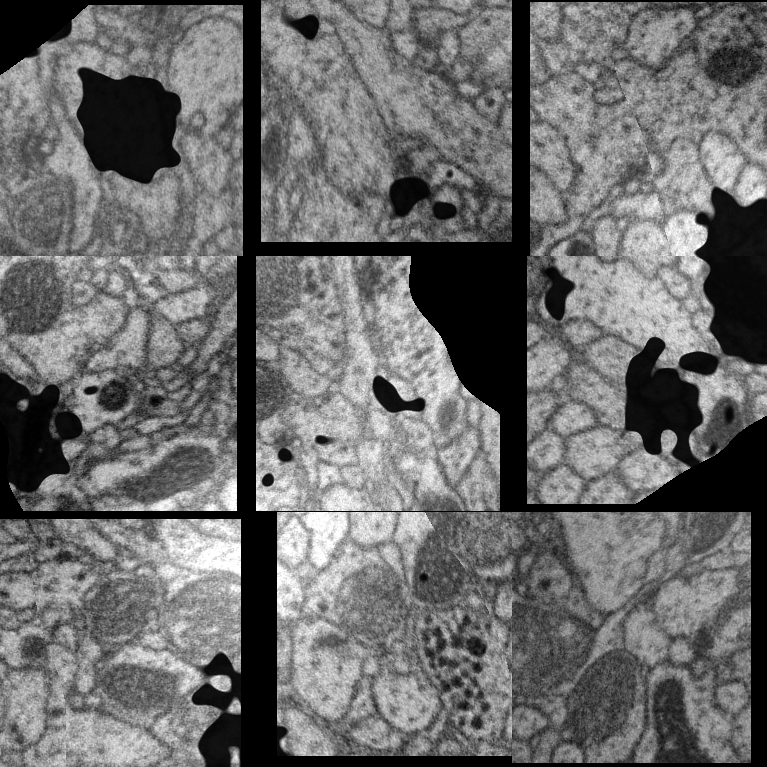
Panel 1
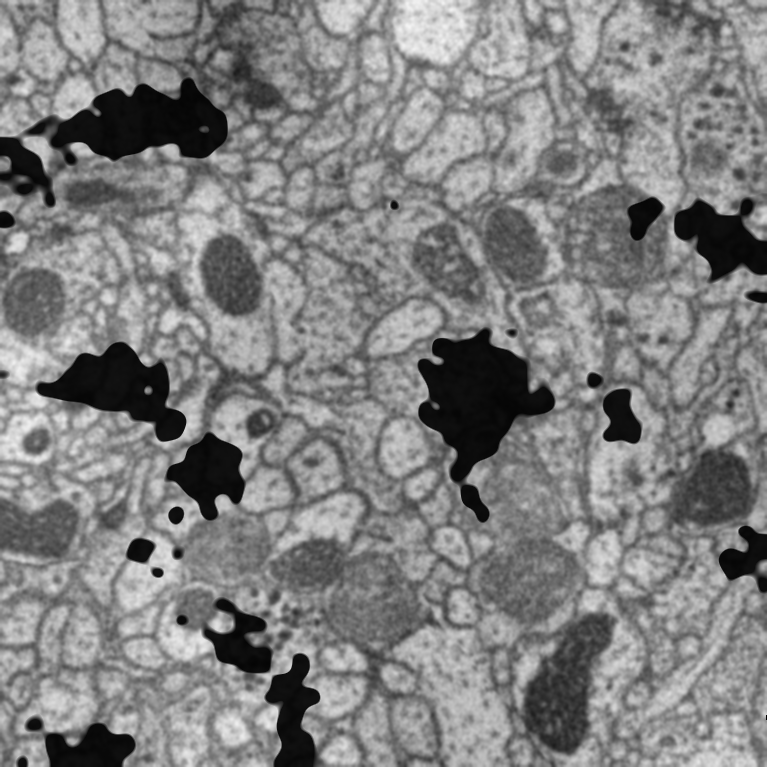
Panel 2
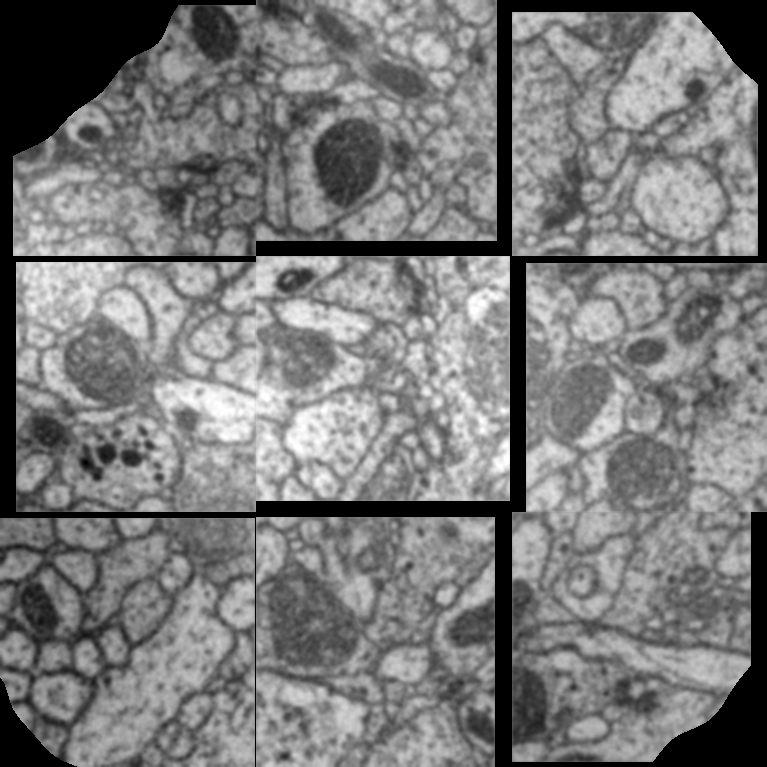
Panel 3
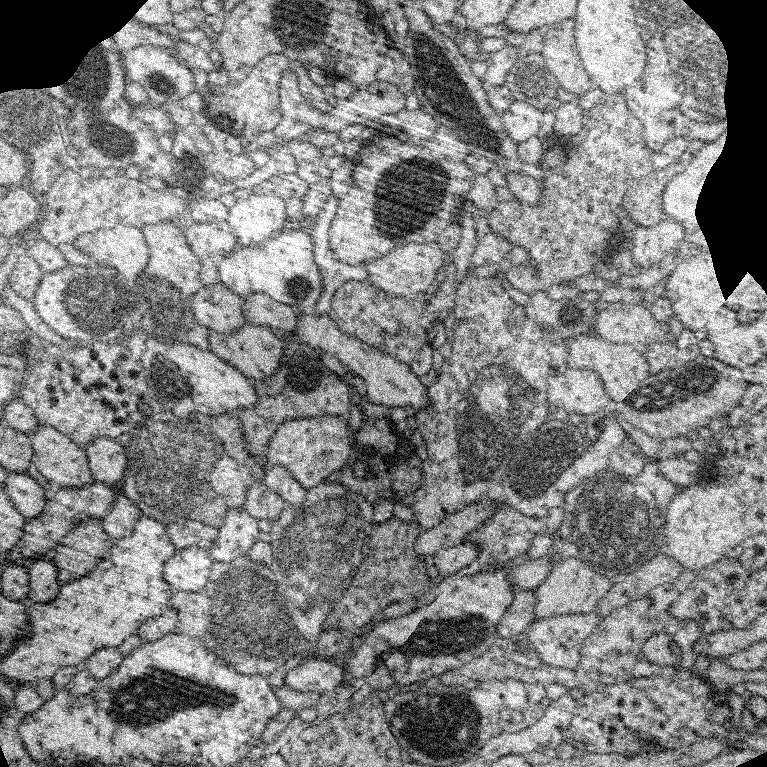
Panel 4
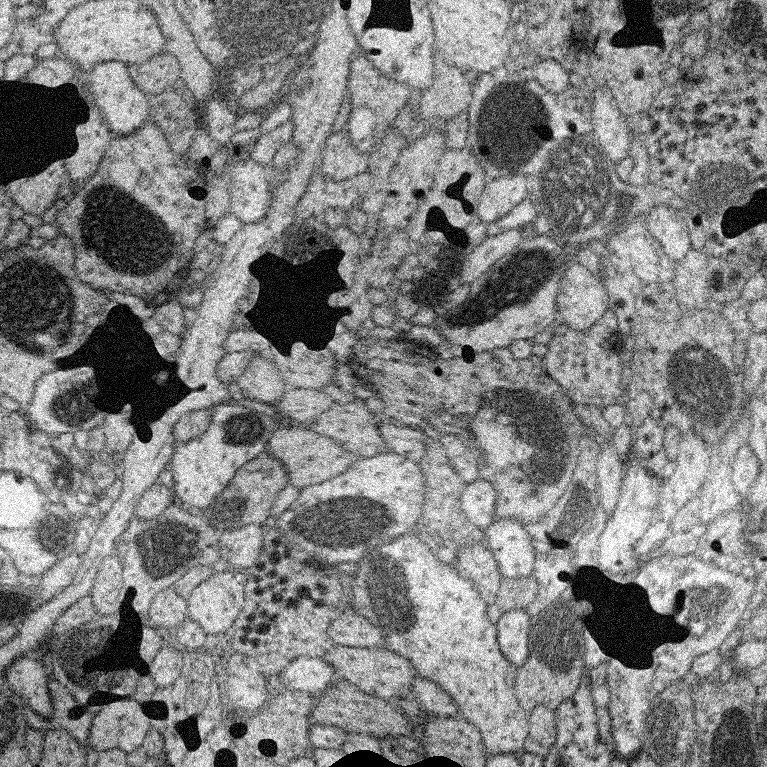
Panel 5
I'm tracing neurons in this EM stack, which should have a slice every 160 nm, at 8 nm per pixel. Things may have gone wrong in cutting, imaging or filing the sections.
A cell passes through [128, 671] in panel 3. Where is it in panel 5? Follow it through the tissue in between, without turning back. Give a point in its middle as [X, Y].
[437, 619]

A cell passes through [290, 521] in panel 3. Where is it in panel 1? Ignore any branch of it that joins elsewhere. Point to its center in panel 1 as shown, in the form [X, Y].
[736, 73]

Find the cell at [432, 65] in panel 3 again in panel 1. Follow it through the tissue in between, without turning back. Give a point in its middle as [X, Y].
[368, 7]

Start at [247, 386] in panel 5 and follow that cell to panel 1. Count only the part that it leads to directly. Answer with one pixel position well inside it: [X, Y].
[404, 95]

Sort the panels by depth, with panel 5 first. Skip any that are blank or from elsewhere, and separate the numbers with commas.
5, 1, 2, 4, 3

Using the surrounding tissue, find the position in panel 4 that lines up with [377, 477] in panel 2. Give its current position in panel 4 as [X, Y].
[274, 443]

